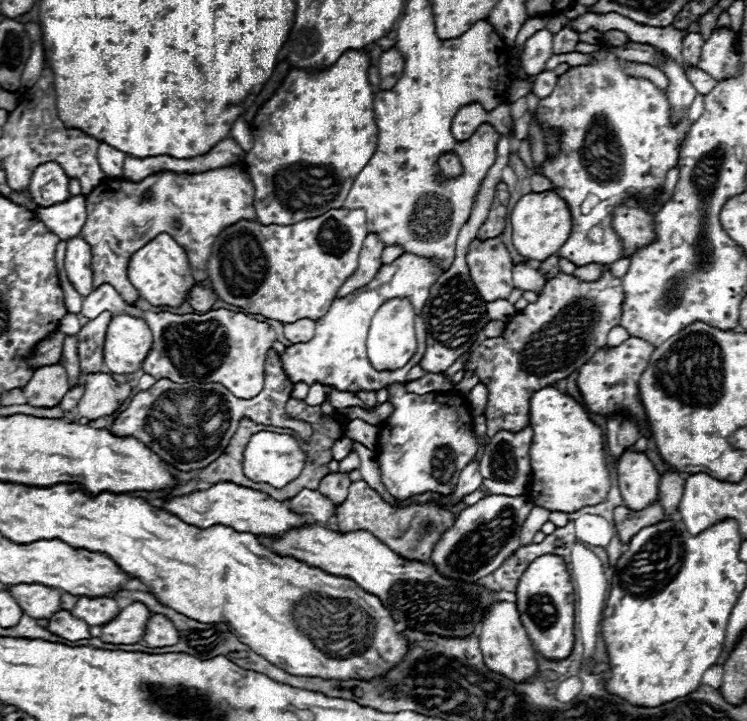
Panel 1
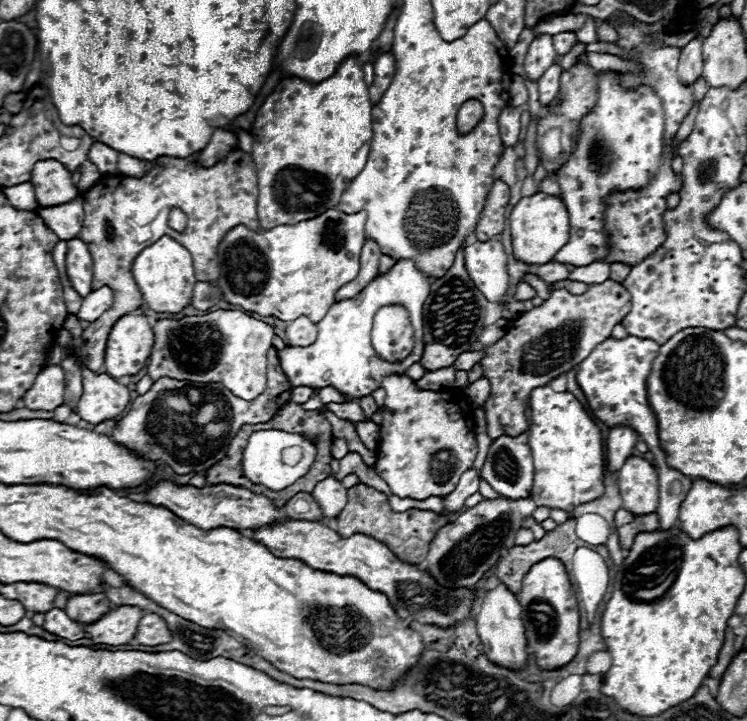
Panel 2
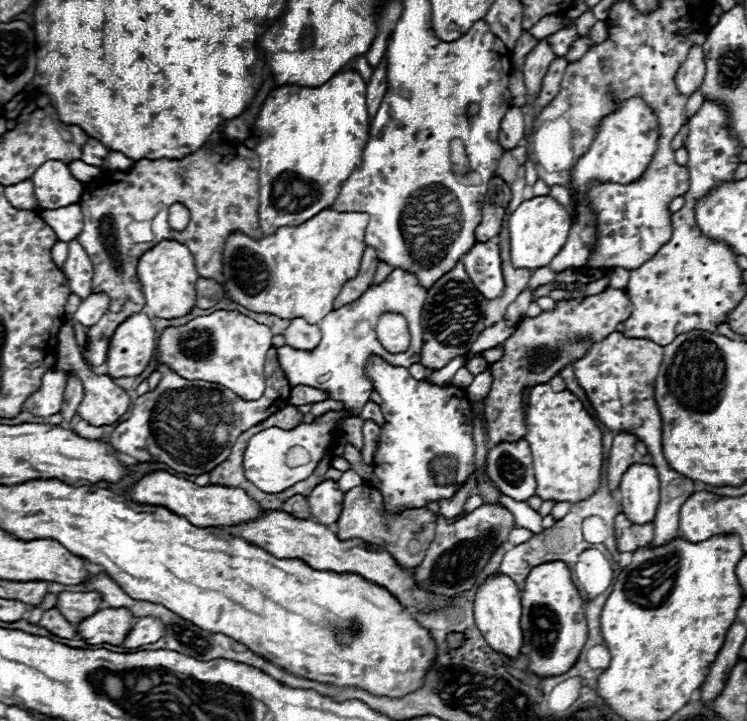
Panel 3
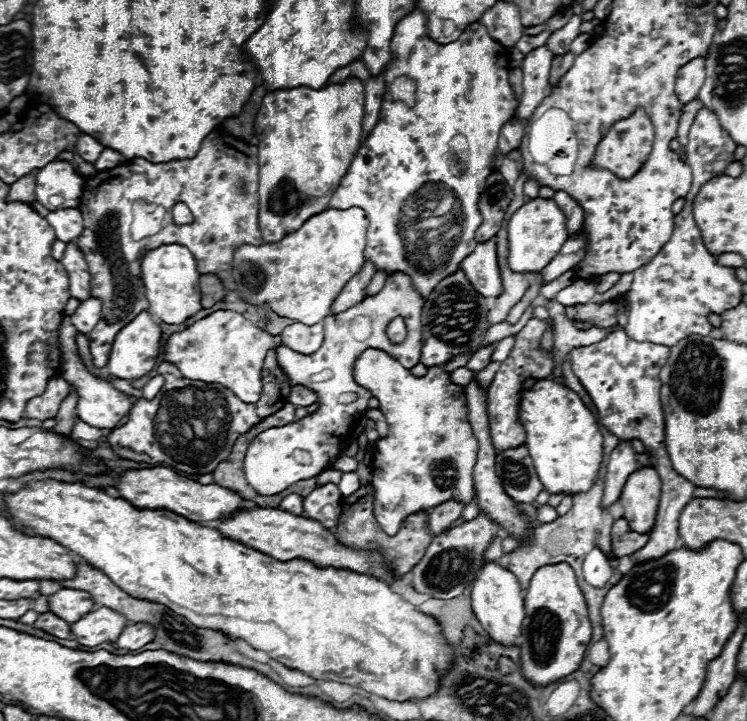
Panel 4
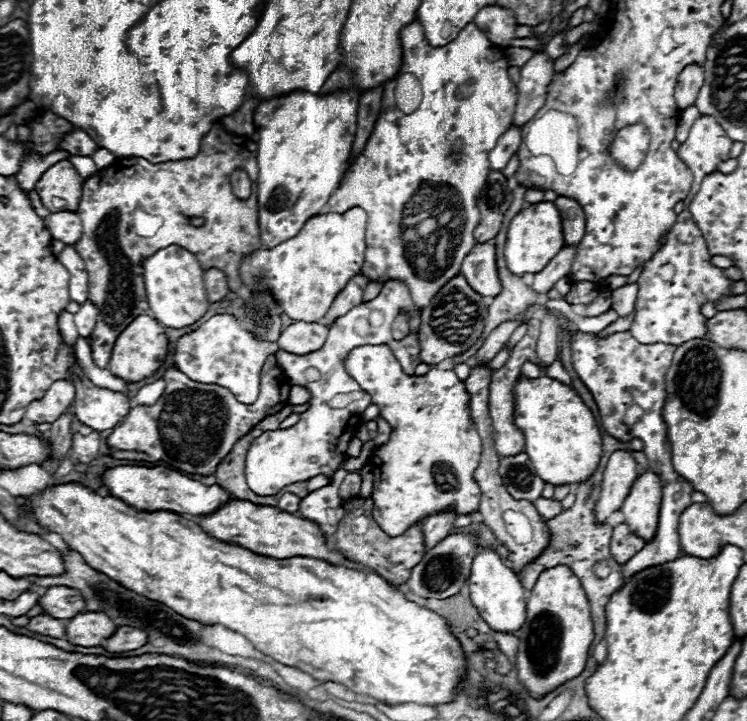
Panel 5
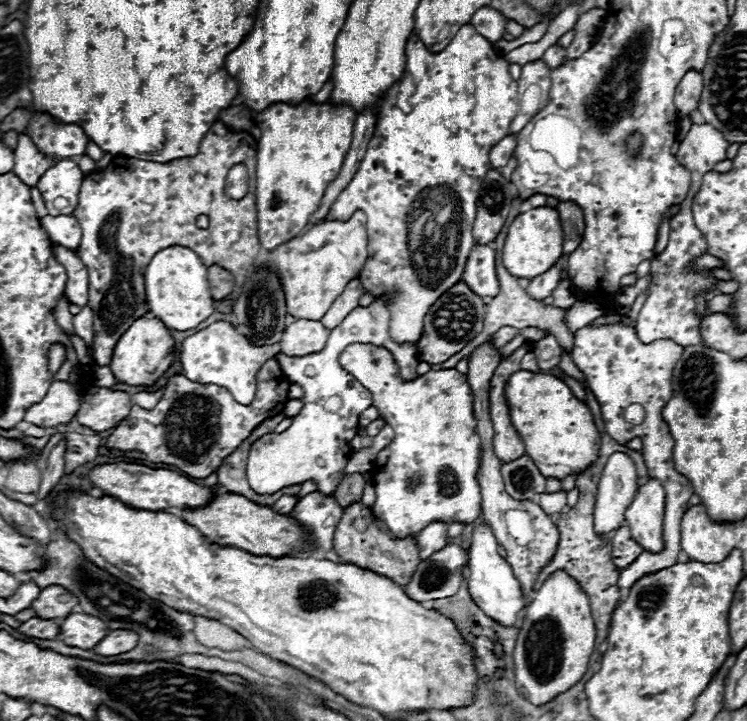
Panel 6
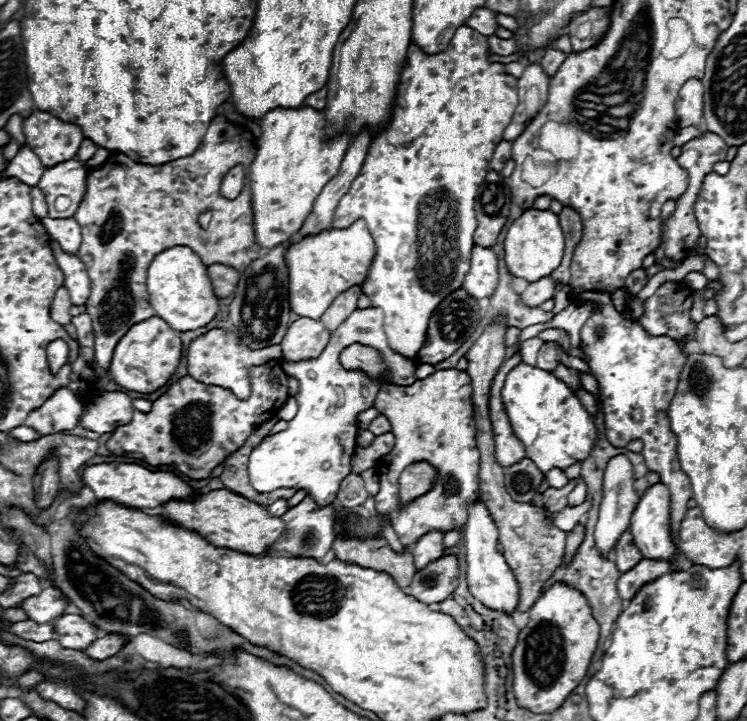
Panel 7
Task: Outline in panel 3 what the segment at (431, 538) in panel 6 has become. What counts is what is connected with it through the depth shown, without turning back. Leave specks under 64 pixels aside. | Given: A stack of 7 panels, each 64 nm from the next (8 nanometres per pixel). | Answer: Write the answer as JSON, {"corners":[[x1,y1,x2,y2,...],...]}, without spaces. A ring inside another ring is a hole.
{"corners":[[470,476,468,482,466,482,466,486,464,486,462,490,458,490,452,498,440,502,440,512,438,512,438,514,440,514,442,518,446,518,446,520,460,516,460,514,462,514,462,508,464,508,464,502,468,500,468,496,472,494,474,488,476,488,476,480,474,480,474,476]]}

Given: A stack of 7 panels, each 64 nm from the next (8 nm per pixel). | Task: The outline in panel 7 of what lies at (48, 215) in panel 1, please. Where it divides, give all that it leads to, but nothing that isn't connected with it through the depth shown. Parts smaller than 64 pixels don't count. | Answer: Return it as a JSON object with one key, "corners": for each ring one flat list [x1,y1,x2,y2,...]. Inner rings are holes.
{"corners":[[44,218,42,220,50,238,54,238,66,254,76,254,82,242,80,226,74,218]]}

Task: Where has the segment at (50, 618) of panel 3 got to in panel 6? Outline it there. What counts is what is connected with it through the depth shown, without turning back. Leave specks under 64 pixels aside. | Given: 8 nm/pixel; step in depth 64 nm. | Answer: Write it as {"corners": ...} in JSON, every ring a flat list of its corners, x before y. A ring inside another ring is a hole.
{"corners":[[30,618,18,626,18,632,30,638,40,638,40,640,54,640,58,638,60,626,56,620,40,620,40,618]]}

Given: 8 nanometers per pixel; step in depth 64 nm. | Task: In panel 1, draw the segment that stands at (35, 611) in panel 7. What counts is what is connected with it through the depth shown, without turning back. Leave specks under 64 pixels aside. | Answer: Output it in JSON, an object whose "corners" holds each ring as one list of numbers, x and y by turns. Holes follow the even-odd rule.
{"corners":[[104,596,104,598,78,598,76,606,70,612,74,618,88,622,88,626,102,626,102,624,110,622,120,612,120,606,108,596]]}

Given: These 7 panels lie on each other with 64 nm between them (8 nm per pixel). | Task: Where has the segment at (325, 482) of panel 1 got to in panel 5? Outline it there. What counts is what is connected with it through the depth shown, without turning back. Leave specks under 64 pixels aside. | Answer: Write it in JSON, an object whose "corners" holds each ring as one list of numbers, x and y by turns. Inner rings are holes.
{"corners":[[330,484,320,490,310,492,300,500,298,514,320,526,326,540,330,540,344,516,344,506,338,496,338,486]]}

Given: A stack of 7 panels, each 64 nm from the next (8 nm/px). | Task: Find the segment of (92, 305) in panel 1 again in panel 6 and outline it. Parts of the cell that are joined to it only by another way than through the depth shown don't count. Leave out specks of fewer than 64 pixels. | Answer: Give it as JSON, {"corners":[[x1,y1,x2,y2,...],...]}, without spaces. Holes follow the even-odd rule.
{"corners":[[84,306,82,312,78,312,78,314,74,316,74,332,86,342,88,348,90,348,92,342,94,342,94,340,92,340,92,338,94,338,92,320,94,320,94,316,92,316,92,310,90,310,88,306]]}

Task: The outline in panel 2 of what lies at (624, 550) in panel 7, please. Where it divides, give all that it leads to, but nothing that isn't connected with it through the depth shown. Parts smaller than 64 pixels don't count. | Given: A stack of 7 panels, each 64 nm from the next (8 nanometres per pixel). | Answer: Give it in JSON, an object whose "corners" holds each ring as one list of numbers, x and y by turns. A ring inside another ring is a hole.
{"corners":[[618,510,616,516,614,516,614,522,616,522,616,532,618,532,618,538,620,538,620,546,624,550,632,548,636,534,652,532,652,530,658,528,656,512,646,514,646,516,632,516,626,510]]}

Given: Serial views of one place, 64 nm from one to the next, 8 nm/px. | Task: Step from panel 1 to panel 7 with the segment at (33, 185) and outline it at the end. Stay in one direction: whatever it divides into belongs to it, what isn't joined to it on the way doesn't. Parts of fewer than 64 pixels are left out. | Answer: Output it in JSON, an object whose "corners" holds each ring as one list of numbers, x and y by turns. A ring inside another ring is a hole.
{"corners":[[74,158,44,170,38,188,46,196,50,218,72,218,76,214,86,194,86,178,88,178,88,168],[60,196,66,196,70,200,70,206,66,210,56,208,56,198]]}

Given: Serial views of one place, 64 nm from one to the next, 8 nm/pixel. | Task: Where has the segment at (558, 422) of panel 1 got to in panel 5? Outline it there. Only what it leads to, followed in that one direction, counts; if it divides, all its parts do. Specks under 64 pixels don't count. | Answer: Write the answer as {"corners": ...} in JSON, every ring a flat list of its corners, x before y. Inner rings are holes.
{"corners":[[520,376,514,382,514,424,524,432,524,450,544,482,554,486,580,484,598,468,602,434,594,414,570,386,548,376,532,380]]}

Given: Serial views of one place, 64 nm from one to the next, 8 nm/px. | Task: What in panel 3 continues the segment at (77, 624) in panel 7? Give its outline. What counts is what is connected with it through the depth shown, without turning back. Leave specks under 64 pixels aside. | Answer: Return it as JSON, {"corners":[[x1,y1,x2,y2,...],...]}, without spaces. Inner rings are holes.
{"corners":[[102,608,82,620,76,630,86,644,114,644,120,646,124,636,132,630,136,618,126,608]]}

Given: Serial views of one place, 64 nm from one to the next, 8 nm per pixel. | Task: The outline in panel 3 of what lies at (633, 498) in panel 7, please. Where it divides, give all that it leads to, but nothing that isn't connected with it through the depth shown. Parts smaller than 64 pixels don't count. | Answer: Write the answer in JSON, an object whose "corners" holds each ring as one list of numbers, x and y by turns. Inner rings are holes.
{"corners":[[616,434,608,458,608,488,614,492,620,486,622,474,634,464,634,444,638,442,632,434]]}

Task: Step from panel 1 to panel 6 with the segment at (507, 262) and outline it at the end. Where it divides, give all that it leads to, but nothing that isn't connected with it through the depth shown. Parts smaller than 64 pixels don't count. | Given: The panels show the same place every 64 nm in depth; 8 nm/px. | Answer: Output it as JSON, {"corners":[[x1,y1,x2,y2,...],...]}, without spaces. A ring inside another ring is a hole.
{"corners":[[476,244,472,248,462,280,480,298,486,298,486,296,494,298,498,294,500,284,498,284,498,276,496,276,494,250,490,246]]}

